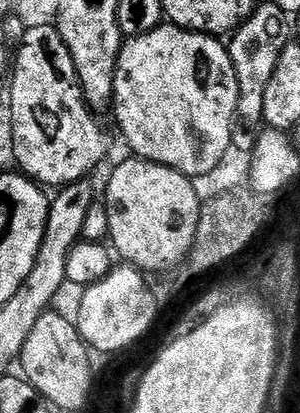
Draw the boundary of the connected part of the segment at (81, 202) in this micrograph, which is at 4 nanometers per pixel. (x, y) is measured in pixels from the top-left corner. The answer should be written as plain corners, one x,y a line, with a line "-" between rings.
87,181
69,183
58,192
59,195
50,200
51,212
47,218
47,228
45,237
41,241
41,249
37,253
37,261
29,273
29,277
17,289
19,299
23,303
35,303
35,307
52,306
55,294
68,282
66,275
66,265
69,261
71,250
76,243
80,242
82,227
85,225
85,217
88,216
91,204
96,202
97,195

